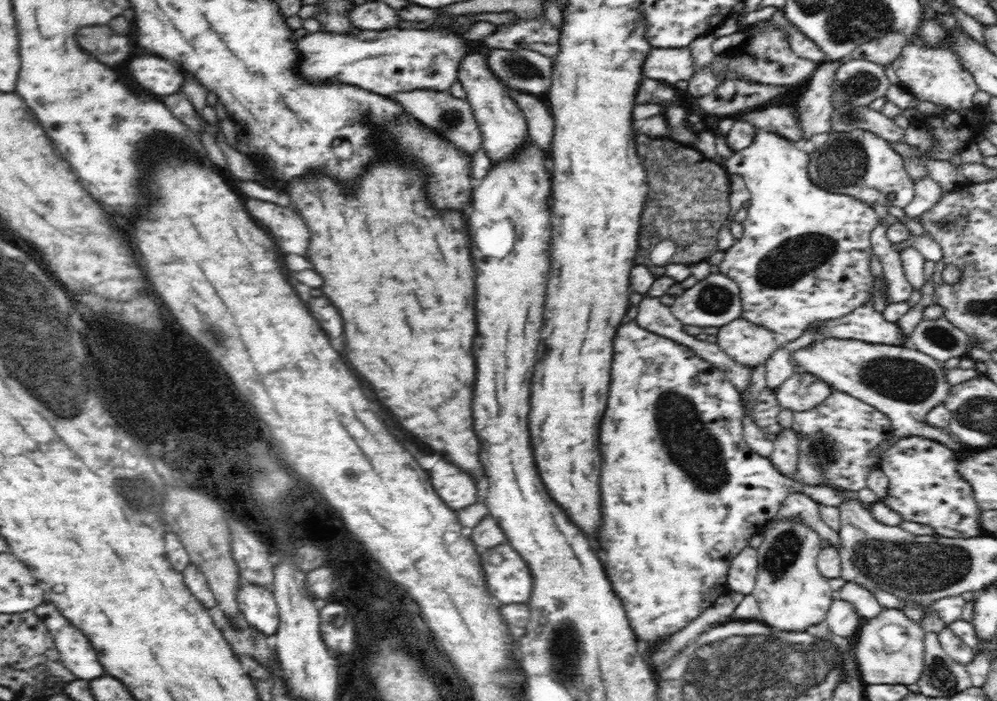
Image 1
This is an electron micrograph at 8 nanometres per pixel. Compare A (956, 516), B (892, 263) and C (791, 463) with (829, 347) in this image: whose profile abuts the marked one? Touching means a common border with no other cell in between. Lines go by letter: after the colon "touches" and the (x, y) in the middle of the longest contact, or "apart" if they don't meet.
A: touches (923, 437)
B: apart
C: apart

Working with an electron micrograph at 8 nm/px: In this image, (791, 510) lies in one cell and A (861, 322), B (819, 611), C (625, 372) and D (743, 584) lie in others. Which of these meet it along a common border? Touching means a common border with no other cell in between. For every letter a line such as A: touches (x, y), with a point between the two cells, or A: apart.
A: apart
B: touches (805, 524)
C: touches (799, 492)
D: apart

